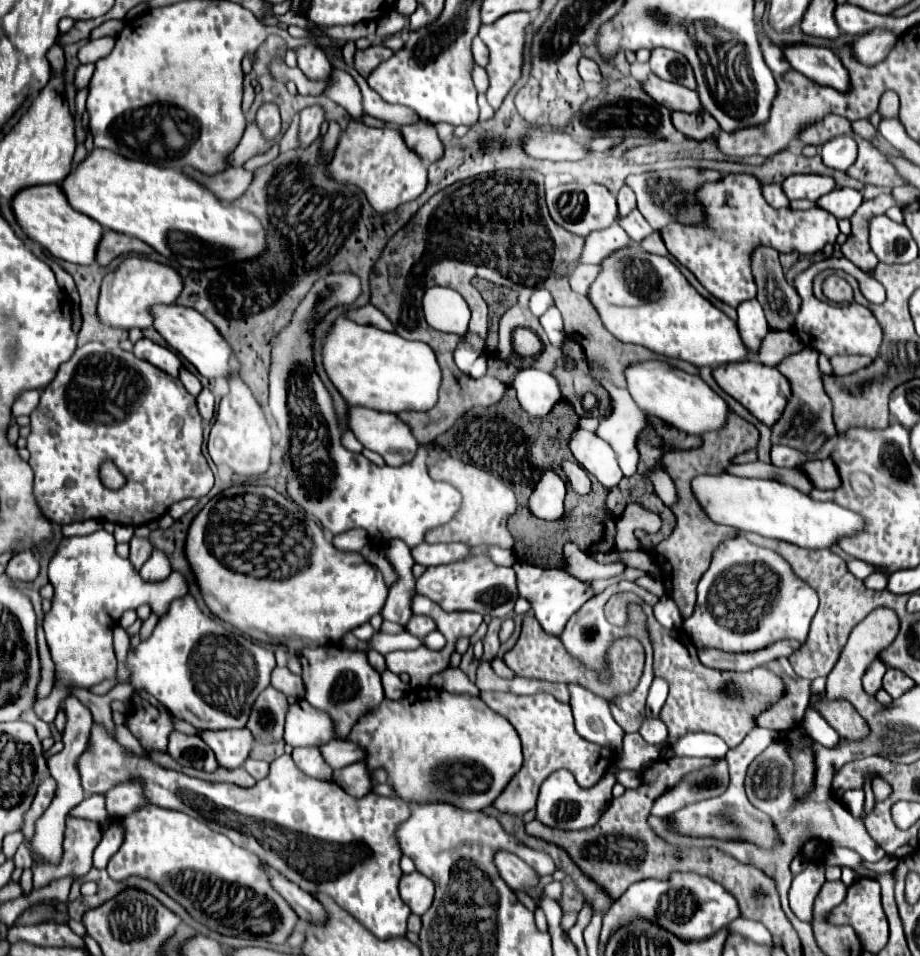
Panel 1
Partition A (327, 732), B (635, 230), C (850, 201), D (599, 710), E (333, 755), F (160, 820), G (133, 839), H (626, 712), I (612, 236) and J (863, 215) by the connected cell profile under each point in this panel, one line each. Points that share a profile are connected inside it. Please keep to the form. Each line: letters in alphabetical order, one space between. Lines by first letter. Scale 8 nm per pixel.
A
B
C
D
E
F G
H
I
J

